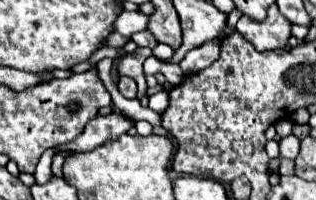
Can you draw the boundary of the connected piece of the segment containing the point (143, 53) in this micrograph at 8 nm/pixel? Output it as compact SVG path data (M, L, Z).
M137 48L133 54L125 54L125 58L119 62L119 74L131 76L137 82L137 100L147 94L146 77L143 76L143 62L151 56L149 48Z

